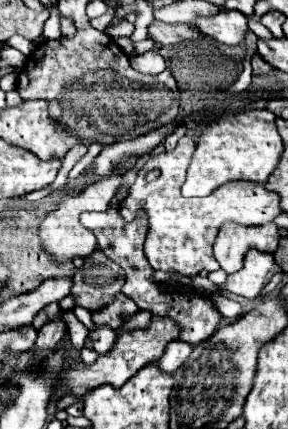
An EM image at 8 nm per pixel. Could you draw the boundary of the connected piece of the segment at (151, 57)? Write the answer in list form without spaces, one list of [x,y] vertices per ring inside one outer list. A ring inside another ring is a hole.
[[[146,52],[146,54],[138,54],[136,58],[130,60],[130,66],[140,72],[140,74],[160,74],[166,64],[164,58],[158,52]]]

